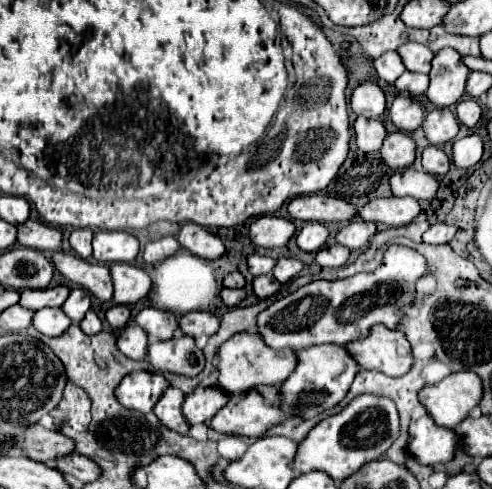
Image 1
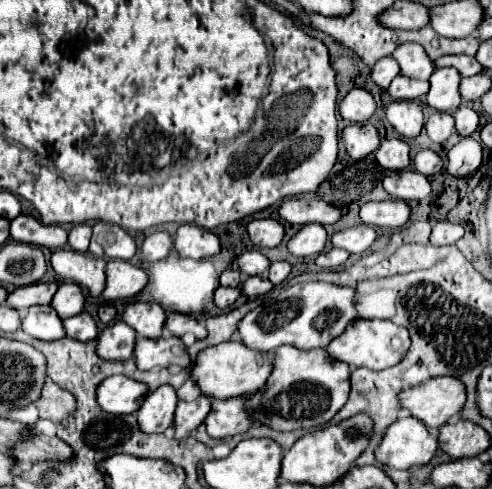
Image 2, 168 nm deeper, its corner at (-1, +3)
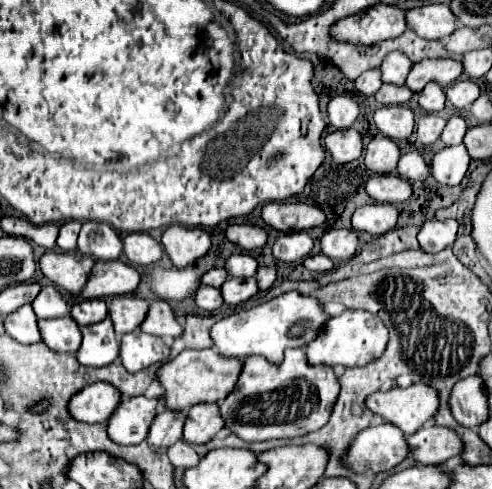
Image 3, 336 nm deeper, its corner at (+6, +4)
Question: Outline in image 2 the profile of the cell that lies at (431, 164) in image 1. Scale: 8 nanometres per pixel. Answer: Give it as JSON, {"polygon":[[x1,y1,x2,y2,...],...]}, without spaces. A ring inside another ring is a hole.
{"polygon":[[422,149,416,157,414,157,414,169,426,177,432,177,436,173,440,173,444,167,442,159,438,157,438,153,434,153,432,149]]}

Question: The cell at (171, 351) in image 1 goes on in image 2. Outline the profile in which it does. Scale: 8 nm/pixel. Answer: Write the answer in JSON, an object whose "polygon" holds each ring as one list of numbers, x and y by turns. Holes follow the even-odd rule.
{"polygon":[[158,337,158,339,136,339,134,347,134,361,140,371,150,371,150,369,162,369,172,363,180,367,190,365,188,351,184,343,176,337]]}

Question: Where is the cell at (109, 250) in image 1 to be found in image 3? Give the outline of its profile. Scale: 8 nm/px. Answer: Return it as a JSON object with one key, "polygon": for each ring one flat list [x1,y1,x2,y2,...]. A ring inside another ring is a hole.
{"polygon":[[85,222,79,232,79,252,95,260,117,260,123,252,123,242,109,224]]}

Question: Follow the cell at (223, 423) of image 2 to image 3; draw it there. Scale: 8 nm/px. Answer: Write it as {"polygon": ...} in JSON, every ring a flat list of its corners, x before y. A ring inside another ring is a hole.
{"polygon":[[197,404,187,412,183,438,191,444,207,444,223,428,219,404]]}

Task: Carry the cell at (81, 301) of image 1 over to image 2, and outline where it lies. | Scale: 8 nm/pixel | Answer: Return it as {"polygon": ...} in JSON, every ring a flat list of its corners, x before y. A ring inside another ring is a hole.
{"polygon":[[62,283,56,295,50,301,50,307,58,313,60,319,68,319,72,315,82,313,84,309,84,295,76,283]]}

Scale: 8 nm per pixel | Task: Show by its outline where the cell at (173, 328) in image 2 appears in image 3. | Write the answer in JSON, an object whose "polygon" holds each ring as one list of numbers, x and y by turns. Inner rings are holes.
{"polygon":[[153,300,151,302,151,308,147,312,147,318,145,322,141,324,141,330,145,334,153,334,153,336,181,336,183,328,181,324,177,322,173,310,169,308,169,304,165,300]]}

